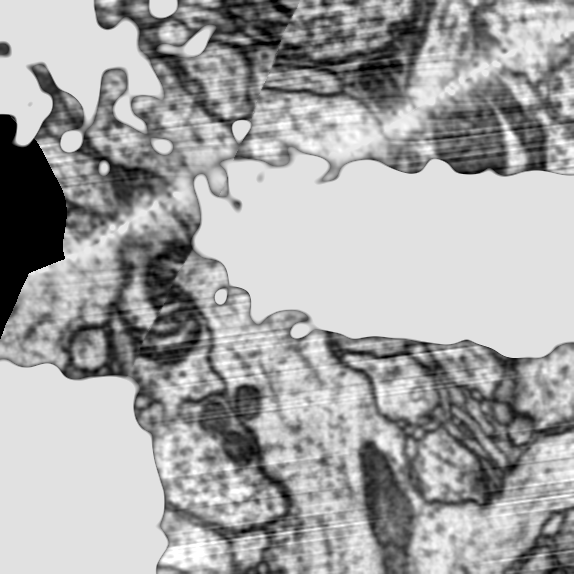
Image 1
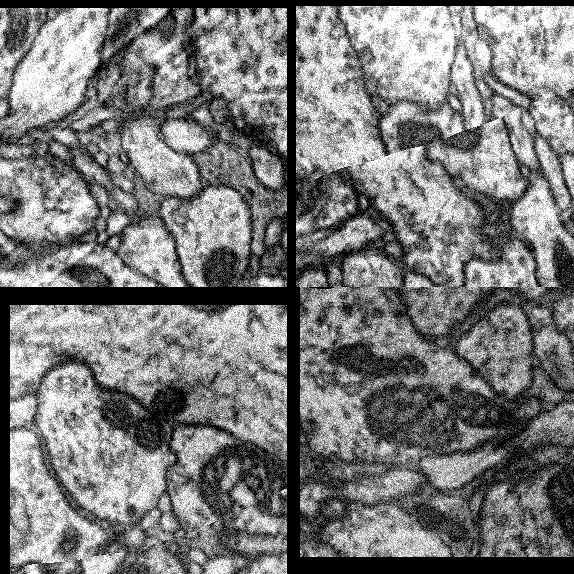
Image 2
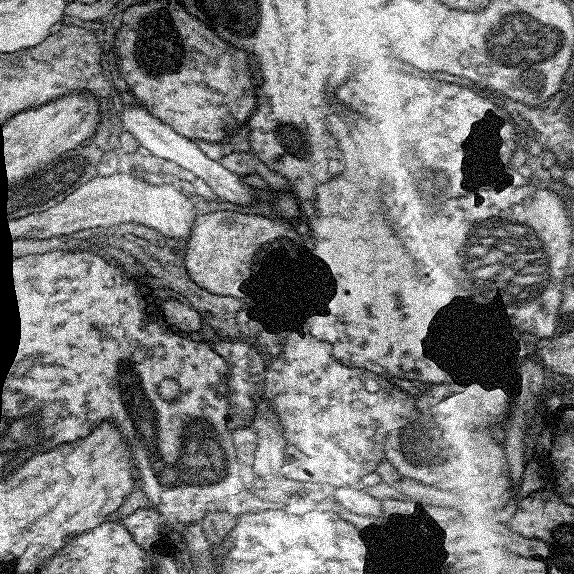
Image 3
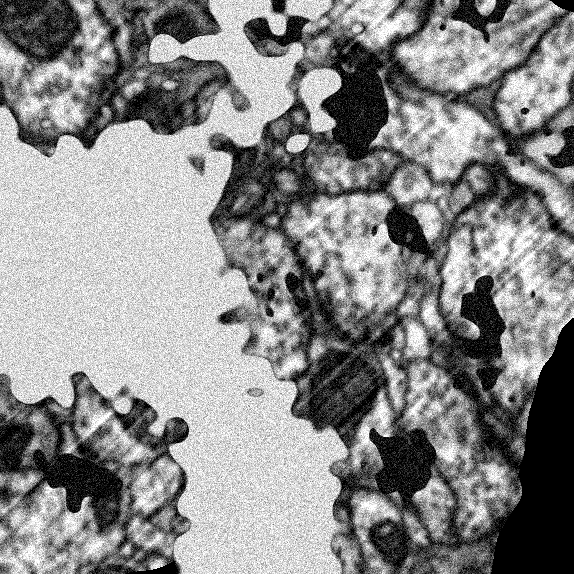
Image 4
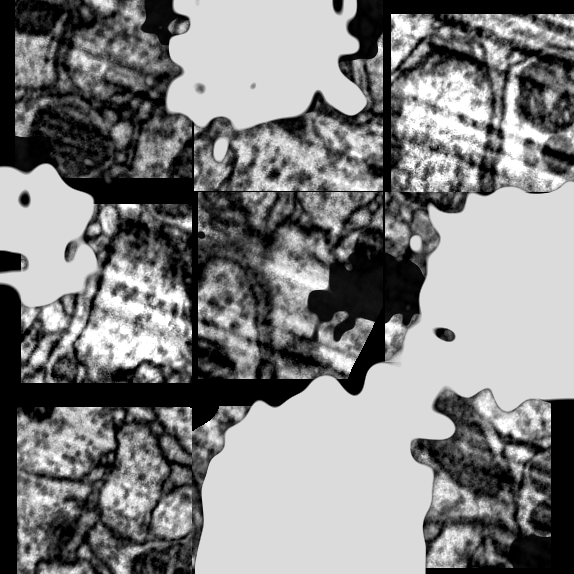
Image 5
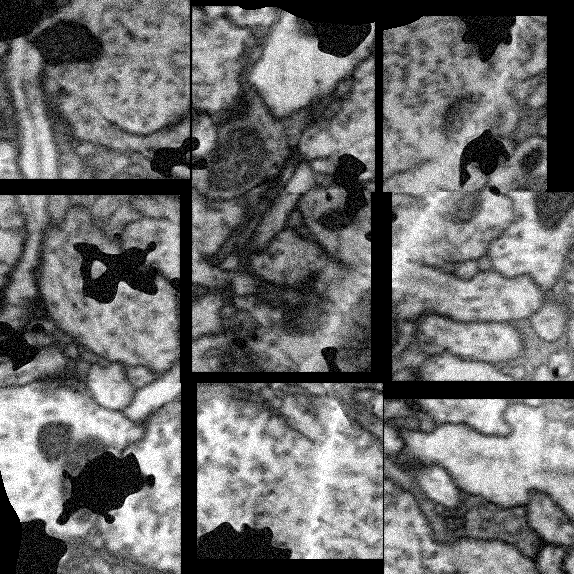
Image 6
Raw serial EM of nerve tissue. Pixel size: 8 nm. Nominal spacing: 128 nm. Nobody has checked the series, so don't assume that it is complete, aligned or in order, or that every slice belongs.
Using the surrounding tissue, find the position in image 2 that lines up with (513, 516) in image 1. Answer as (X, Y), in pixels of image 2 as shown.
(10, 138)

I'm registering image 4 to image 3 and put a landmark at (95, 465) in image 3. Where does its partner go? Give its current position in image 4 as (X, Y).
(457, 45)

